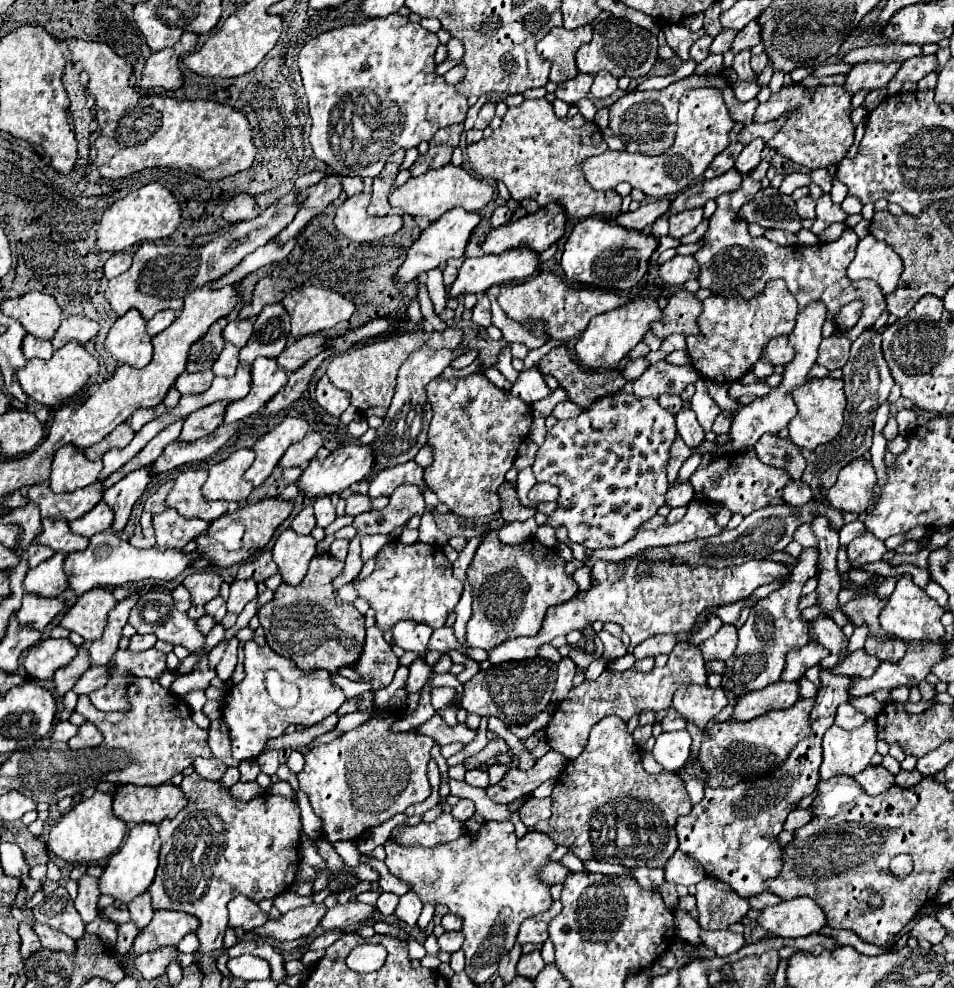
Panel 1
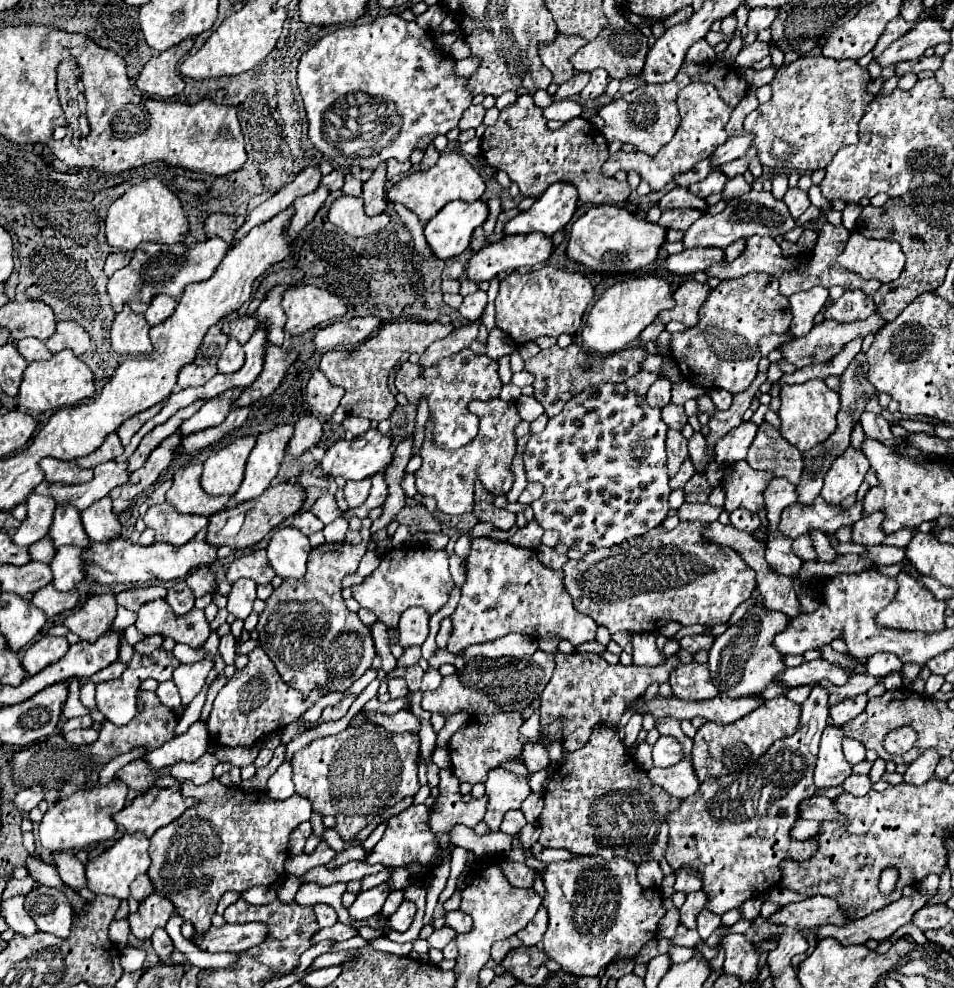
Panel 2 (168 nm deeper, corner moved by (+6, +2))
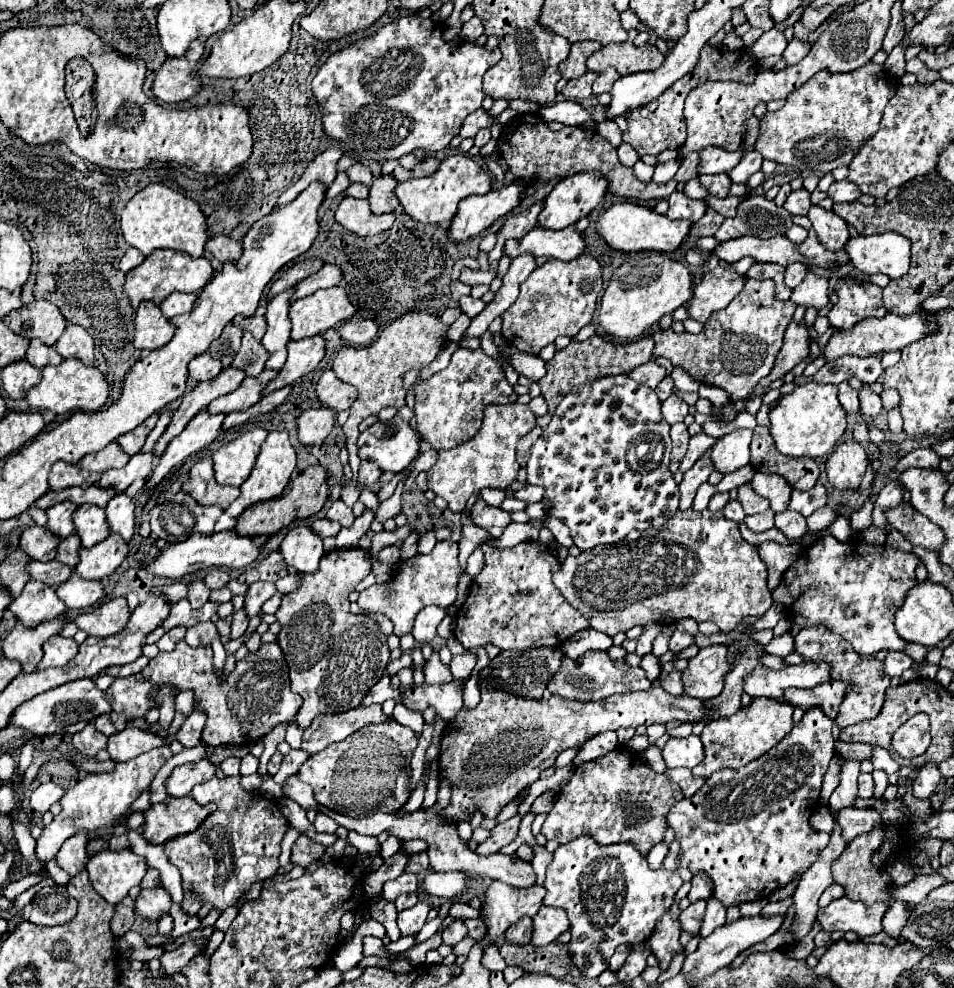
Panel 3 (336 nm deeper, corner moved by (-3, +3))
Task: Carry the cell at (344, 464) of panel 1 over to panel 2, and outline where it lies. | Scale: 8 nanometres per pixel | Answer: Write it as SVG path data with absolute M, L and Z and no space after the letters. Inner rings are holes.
M368 429L364 435L348 441L334 443L324 459L322 473L344 479L366 479L376 473L382 473L392 461L392 437L380 433L378 429Z

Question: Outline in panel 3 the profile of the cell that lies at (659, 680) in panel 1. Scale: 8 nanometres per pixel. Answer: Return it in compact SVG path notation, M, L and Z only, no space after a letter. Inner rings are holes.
M587 652L577 660L563 656L563 664L559 672L551 678L549 686L551 694L567 698L567 700L601 700L617 692L633 692L633 690L647 690L651 682L645 676L643 668L633 668L625 660L609 660L607 652Z

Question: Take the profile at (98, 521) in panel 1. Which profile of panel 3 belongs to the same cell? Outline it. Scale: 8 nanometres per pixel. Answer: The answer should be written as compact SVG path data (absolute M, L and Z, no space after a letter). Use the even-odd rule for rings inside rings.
M125 492L113 496L105 506L105 516L107 516L109 530L123 536L123 540L127 540L127 542L131 540L131 536L135 532L133 510L135 510L135 504Z

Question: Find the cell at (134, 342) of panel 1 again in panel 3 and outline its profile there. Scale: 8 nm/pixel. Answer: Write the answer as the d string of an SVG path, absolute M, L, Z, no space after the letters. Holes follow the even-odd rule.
M141 302L135 312L135 338L133 346L137 350L157 350L171 342L175 326L161 314L159 306L153 302Z

